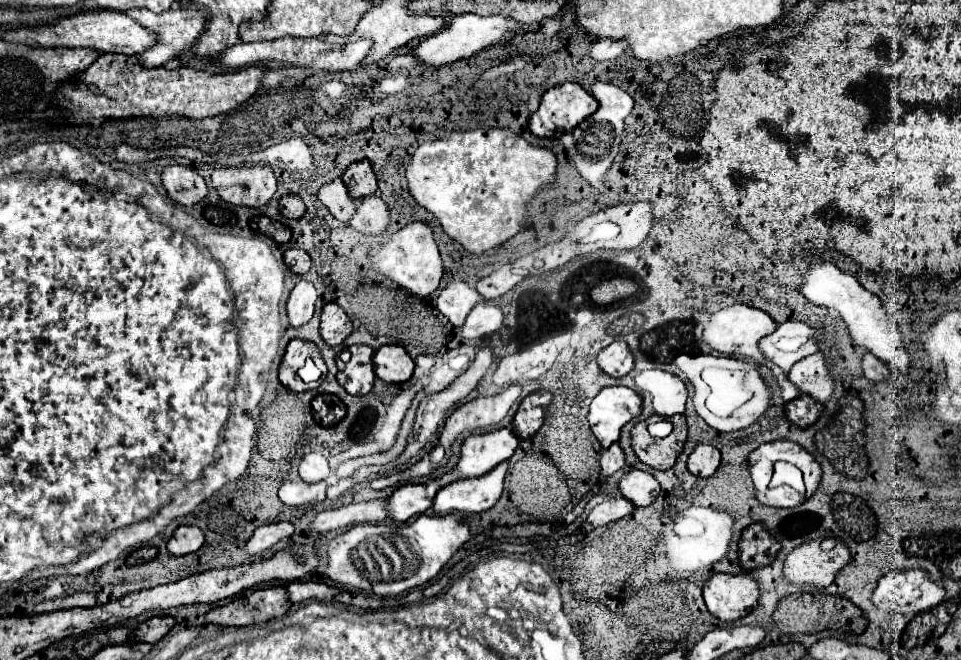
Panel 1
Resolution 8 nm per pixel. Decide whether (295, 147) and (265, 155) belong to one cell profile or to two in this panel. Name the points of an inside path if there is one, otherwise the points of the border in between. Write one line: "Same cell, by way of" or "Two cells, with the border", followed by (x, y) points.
Same cell, by way of (280, 151)

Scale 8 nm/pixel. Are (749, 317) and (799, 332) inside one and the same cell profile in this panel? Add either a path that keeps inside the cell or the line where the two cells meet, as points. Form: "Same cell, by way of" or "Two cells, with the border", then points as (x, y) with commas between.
Two cells, with the border (766, 360), (766, 357), (760, 352), (760, 349), (758, 348), (758, 342), (764, 336), (772, 334), (772, 332), (776, 330), (777, 325)

